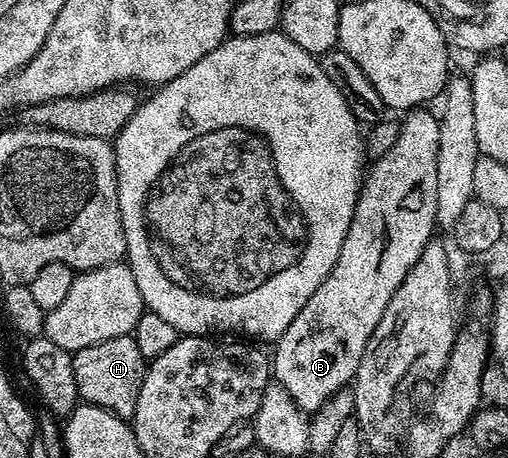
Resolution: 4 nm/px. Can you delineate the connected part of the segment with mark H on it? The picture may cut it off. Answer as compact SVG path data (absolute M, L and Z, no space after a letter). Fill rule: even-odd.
M130 335L91 344L73 354L77 397L82 403L98 406L126 420L132 419L135 404L139 404L139 388L143 388L146 365L147 360L143 352L139 352L139 344L135 344Z

